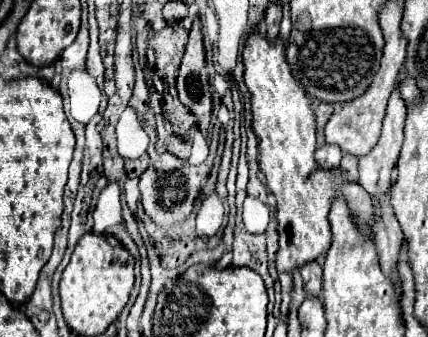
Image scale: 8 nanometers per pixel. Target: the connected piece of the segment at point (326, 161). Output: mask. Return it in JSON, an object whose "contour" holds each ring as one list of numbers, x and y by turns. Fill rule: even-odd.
{"contour":[[322,143,316,153,314,153,316,161,320,167,324,169,336,169,338,163,340,163,340,157,342,157,342,151,338,145,328,145,328,143]]}

